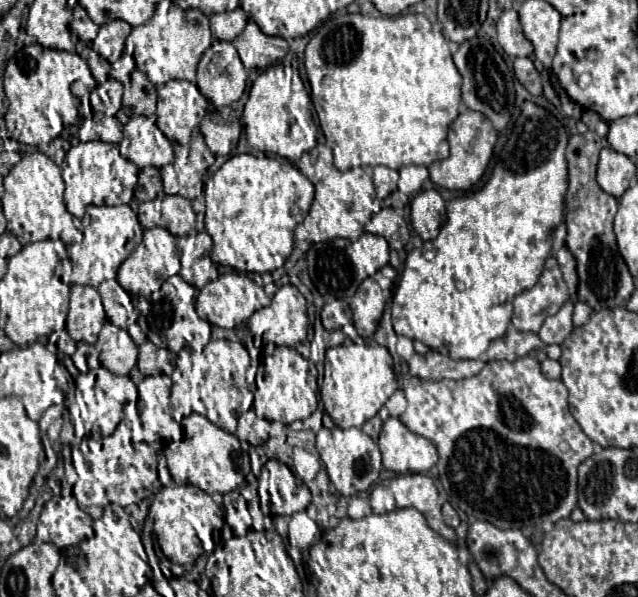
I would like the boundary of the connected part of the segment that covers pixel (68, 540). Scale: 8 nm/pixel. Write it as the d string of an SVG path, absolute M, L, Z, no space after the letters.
M53 496L45 502L32 542L47 542L57 548L67 548L87 538L93 538L93 518L79 508L73 496Z

